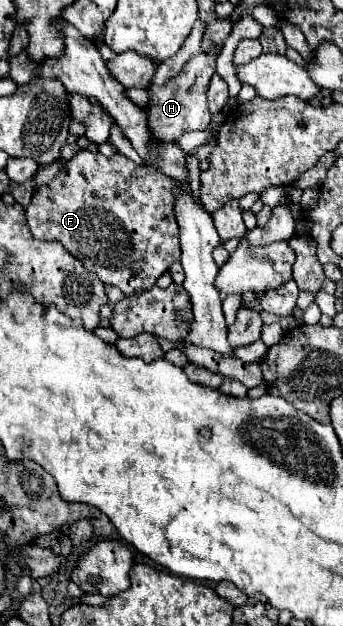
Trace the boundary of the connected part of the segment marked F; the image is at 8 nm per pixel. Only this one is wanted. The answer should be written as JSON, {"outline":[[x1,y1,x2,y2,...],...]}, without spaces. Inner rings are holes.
{"outline":[[80,150,66,162,62,172,46,184,46,188,38,188,26,208,26,218,34,238,62,242,64,248,74,258,82,260,88,270,96,272,104,284,112,284,124,294,134,294,136,290,152,288,156,280,180,260,178,220,174,220,174,192,178,188,186,190,186,184,170,180,154,168,138,166,120,154,106,158,100,152,94,154,90,150]]}

